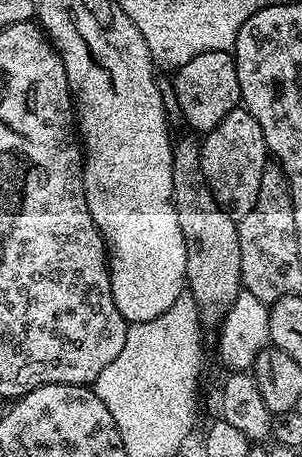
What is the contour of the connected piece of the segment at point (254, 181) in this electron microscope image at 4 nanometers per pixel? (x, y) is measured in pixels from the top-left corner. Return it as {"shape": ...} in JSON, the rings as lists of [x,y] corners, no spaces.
{"shape":[[[239,105],[227,113],[227,117],[223,117],[215,129],[207,132],[200,145],[203,177],[207,177],[207,185],[211,185],[211,193],[217,204],[236,220],[251,213],[255,196],[259,194],[259,180],[271,157],[263,129],[259,129],[259,121],[255,121],[255,117],[251,117],[251,113]]]}

